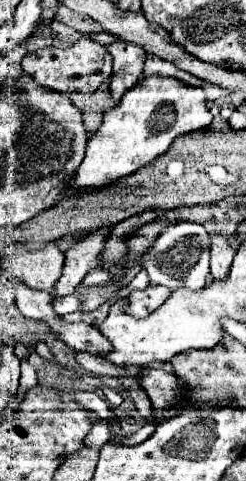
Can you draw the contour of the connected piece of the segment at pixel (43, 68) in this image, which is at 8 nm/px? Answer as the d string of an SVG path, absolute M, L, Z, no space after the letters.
M81 37L73 45L65 45L65 49L45 47L27 53L21 61L21 67L39 85L53 91L97 91L99 85L111 77L111 55L103 45Z

